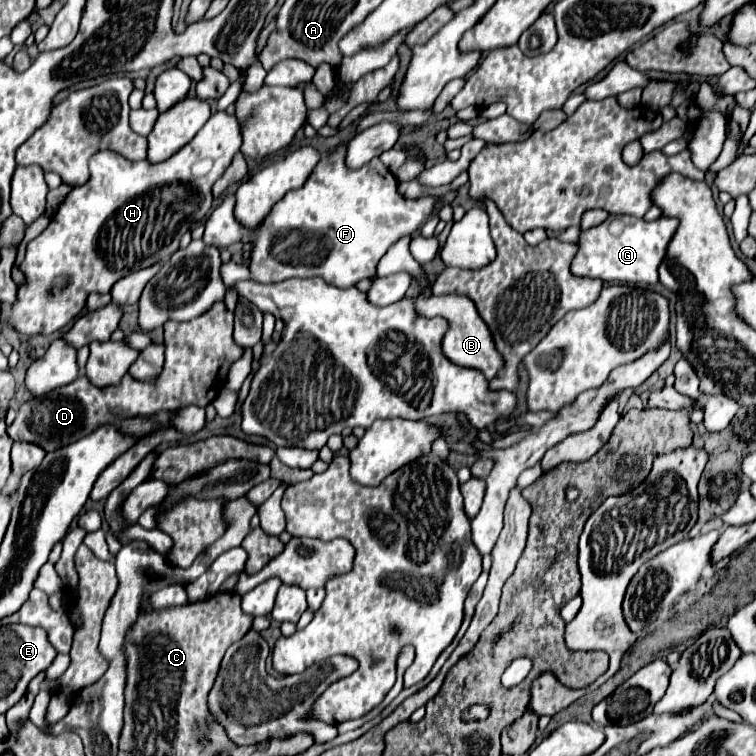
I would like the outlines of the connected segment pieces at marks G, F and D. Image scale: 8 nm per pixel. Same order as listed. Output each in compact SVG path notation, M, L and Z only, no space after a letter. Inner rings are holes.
M609 215L601 225L595 225L581 233L579 237L579 251L571 263L571 271L579 277L599 277L603 281L621 281L621 283L657 283L659 281L659 265L665 259L669 241L673 239L673 233L677 231L679 221L675 217L661 217L657 221L645 221L631 215ZM613 221L623 221L623 229L619 233L613 233L609 225Z
M339 147L335 153L323 155L307 183L297 191L289 191L255 231L247 231L235 221L235 197L233 193L227 195L207 219L203 241L205 245L221 249L237 241L253 241L255 237L251 269L255 271L253 279L261 283L285 281L291 277L321 277L331 285L349 287L375 275L377 261L385 251L401 237L419 231L441 201L443 195L425 195L413 201L401 195L397 179L379 159L355 171L347 169L345 147ZM295 231L301 231L309 241L285 243L285 237Z
M217 301L207 313L185 321L165 323L165 369L155 383L135 381L125 375L121 383L109 387L95 387L87 377L79 377L73 383L55 389L43 397L33 397L21 405L15 421L7 427L13 441L31 441L45 451L61 449L91 435L101 425L115 425L125 417L145 417L161 409L177 409L187 405L205 407L223 389L227 373L227 355L233 353L233 361L243 355L243 349L233 341L233 313L223 301Z

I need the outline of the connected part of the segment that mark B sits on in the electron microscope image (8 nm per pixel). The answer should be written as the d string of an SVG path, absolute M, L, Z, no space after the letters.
M443 295L430 297L417 297L417 311L425 317L433 317L433 315L441 315L447 321L451 321L449 327L449 335L443 339L443 353L445 357L449 357L453 363L461 365L461 367L475 367L479 371L483 371L483 375L491 381L499 369L505 365L503 355L497 351L495 343L493 343L493 335L487 329L485 321L479 317L473 301L469 301L469 297L465 295Z

